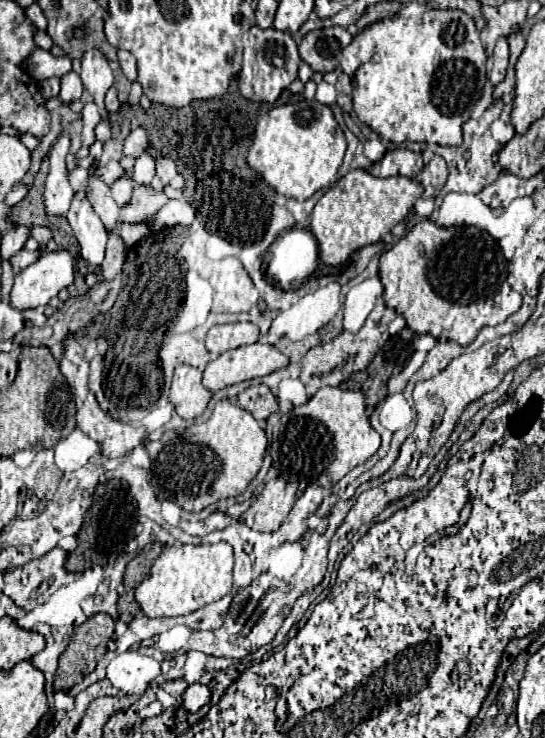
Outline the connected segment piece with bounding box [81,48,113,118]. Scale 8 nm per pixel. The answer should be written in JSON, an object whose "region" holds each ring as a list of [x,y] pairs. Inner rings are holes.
{"region":[[[91,48],[83,54],[83,68],[81,68],[81,80],[85,88],[95,96],[95,102],[101,106],[103,118],[107,118],[105,108],[103,108],[103,96],[113,84],[113,72],[109,68],[107,58],[103,56],[101,50]]]}

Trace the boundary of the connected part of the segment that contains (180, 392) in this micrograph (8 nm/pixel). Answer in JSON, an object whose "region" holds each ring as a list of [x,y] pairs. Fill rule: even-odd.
{"region":[[[185,364],[175,368],[169,400],[173,402],[181,418],[197,418],[207,408],[211,400],[211,390],[203,386],[201,378],[203,372],[199,368],[185,366]]]}

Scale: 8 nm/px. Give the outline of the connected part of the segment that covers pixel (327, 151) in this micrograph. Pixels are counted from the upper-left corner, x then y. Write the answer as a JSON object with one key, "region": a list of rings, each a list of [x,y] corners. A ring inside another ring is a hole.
{"region":[[[297,102],[273,108],[259,118],[255,138],[247,152],[247,164],[257,170],[263,180],[287,198],[307,200],[317,190],[331,186],[337,180],[337,170],[345,154],[345,136],[333,118],[329,106],[311,102]]]}

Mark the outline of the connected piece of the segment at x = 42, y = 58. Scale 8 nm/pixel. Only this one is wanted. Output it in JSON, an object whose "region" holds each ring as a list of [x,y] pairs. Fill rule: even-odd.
{"region":[[[35,48],[35,52],[25,60],[23,66],[27,74],[31,74],[35,81],[41,82],[50,77],[60,78],[63,74],[67,74],[69,70],[72,70],[72,61],[67,56],[57,58],[47,50]],[[29,64],[31,64],[31,72],[29,72]]]}

